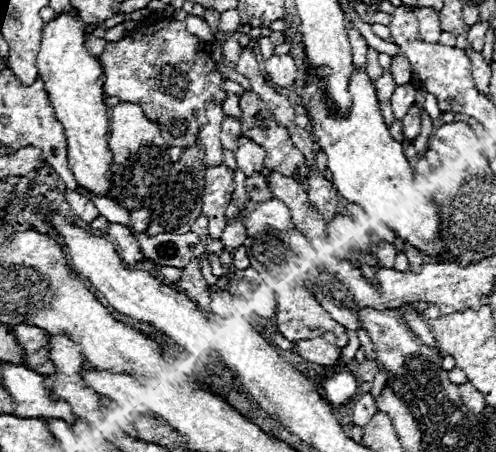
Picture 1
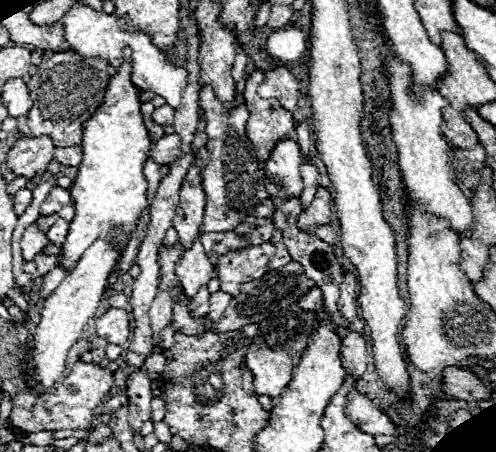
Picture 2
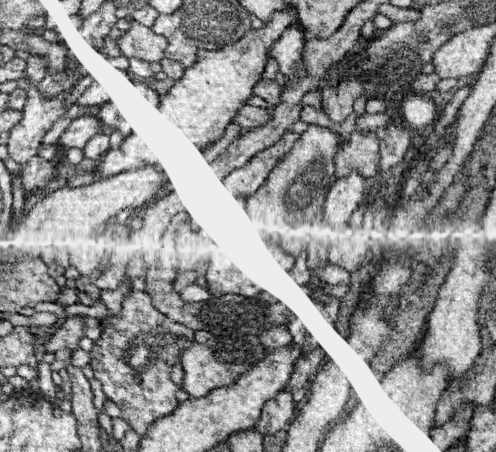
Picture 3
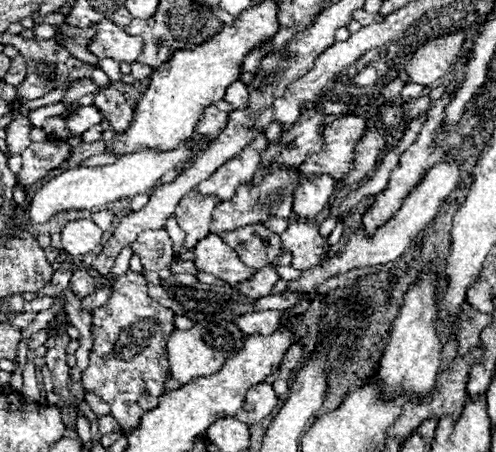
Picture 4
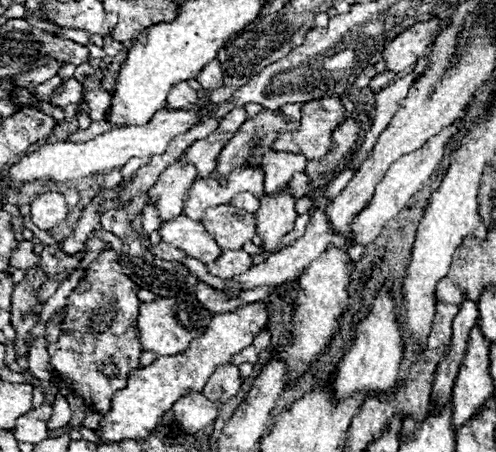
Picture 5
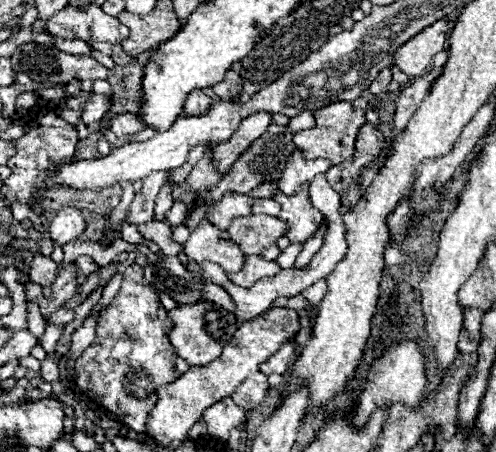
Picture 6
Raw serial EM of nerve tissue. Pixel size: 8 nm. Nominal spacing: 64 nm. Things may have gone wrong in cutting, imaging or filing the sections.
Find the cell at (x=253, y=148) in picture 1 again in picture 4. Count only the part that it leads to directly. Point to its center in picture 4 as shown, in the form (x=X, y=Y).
(x=194, y=216)

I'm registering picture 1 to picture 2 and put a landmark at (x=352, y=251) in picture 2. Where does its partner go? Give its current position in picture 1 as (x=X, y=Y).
(x=147, y=276)

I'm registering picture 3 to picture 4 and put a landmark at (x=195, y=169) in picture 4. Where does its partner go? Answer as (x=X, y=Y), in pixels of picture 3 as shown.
(x=226, y=159)

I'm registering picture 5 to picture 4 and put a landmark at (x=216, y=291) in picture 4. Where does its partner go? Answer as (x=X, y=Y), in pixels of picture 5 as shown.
(x=186, y=271)

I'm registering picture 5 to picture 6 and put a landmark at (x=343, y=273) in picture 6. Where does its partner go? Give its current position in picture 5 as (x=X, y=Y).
(x=317, y=269)

